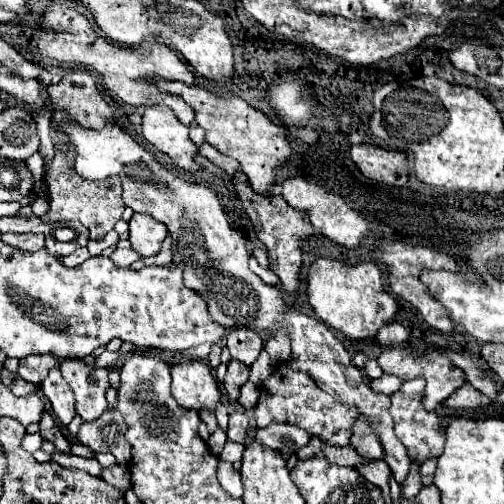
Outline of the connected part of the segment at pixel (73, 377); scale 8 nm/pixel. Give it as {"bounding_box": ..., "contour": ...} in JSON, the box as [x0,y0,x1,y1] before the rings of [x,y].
{"bounding_box":[61,358,107,422],"contour":[[[67,358],[61,366],[61,374],[75,394],[77,414],[87,422],[97,420],[107,410],[107,368],[93,368],[75,358]]]}

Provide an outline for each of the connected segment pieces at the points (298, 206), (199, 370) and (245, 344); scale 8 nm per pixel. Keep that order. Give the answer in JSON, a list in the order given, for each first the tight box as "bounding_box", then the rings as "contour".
[{"bounding_box":[281,178,369,248],"contour":[[[287,178],[281,186],[283,186],[281,196],[287,200],[287,204],[293,206],[295,210],[309,214],[309,222],[313,224],[313,228],[319,230],[325,238],[333,240],[335,244],[341,244],[345,248],[357,248],[359,242],[367,236],[369,222],[361,214],[351,210],[347,204],[343,204],[343,198],[339,198],[337,194],[325,192],[321,186],[311,184],[303,178]]]},{"bounding_box":[171,358,221,412],"contour":[[[183,358],[179,364],[171,366],[171,376],[171,394],[185,410],[215,412],[221,392],[211,368],[205,362]]]},{"bounding_box":[225,330,263,366],"contour":[[[231,330],[225,338],[225,344],[231,352],[231,358],[247,366],[251,366],[263,350],[263,338],[253,330]]]}]

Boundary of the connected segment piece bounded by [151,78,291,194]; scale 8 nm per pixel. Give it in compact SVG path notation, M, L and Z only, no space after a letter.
M151 78L151 80L161 92L183 98L195 110L195 122L205 130L205 142L217 148L221 154L233 156L241 164L247 182L251 184L253 190L259 190L261 194L269 194L277 170L283 164L287 164L291 158L291 144L279 126L275 126L263 112L251 108L239 96L229 94L221 98L203 88L187 86L183 82L169 82L163 78Z

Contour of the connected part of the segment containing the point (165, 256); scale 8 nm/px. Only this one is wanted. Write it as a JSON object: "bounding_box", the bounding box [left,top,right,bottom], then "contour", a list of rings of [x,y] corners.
{"bounding_box":[141,235,172,266],"contour":[[[168,235],[161,247],[161,252],[157,254],[157,258],[141,258],[145,266],[167,266],[172,261],[172,238]]]}

